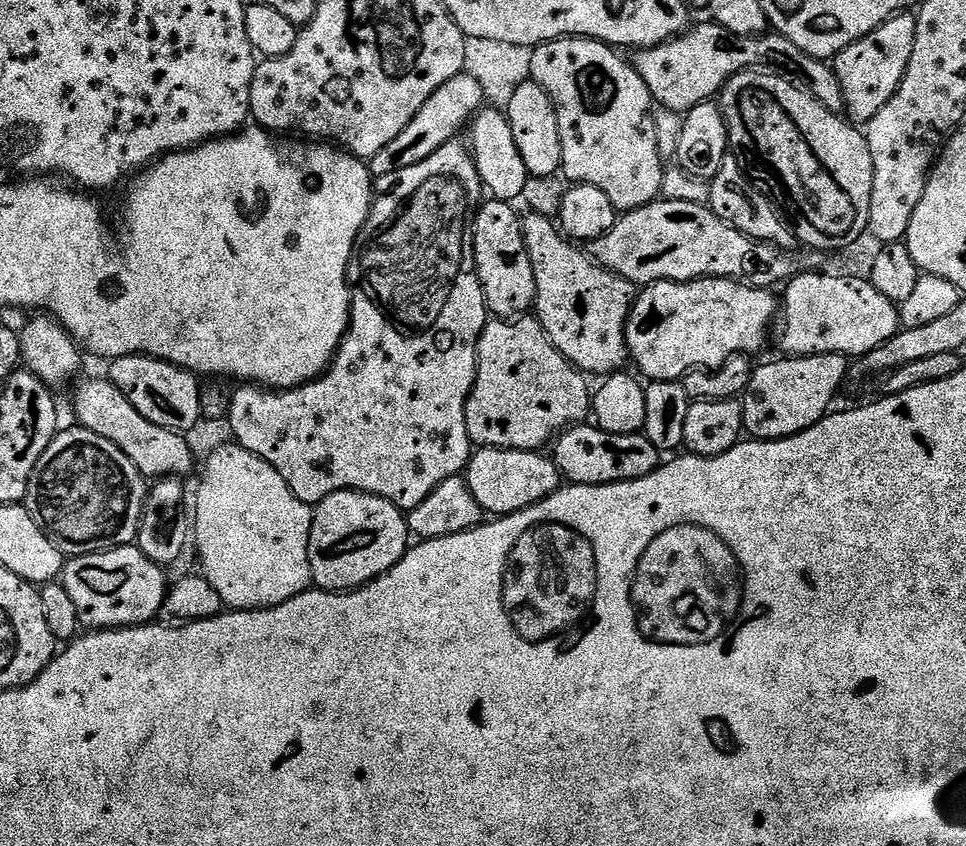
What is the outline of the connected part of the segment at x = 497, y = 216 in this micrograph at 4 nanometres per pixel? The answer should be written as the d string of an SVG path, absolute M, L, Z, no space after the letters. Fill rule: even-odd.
M485 199L481 203L476 221L472 227L474 234L474 254L476 273L484 291L488 311L496 318L520 318L536 302L534 266L530 266L530 254L524 241L524 225L521 213L516 213L506 200Z

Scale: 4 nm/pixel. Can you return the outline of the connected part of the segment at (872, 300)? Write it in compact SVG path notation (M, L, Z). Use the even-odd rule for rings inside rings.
M808 270L799 276L792 277L787 281L786 287L782 292L782 320L784 316L784 329L780 332L780 344L785 348L789 357L797 356L821 356L822 354L838 354L849 358L862 358L866 354L870 354L878 346L882 346L890 338L894 338L896 333L901 331L902 325L900 322L900 310L897 304L890 302L890 298L886 298L886 294L878 294L878 290L872 284L871 279L864 278L859 280L856 276L819 276L821 273L816 270Z

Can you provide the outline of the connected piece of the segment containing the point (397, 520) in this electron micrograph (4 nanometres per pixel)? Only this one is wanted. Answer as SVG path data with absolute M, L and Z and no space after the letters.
M335 492L315 505L312 513L308 553L313 585L325 592L361 588L386 575L409 547L408 521L399 508L369 492Z

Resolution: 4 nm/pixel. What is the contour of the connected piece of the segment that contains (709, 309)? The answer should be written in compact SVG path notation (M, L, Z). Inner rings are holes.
M705 276L703 280L659 280L656 284L649 284L643 289L644 292L635 297L632 313L628 315L628 325L626 326L626 342L628 343L628 354L631 363L640 367L641 377L649 376L649 381L674 380L679 381L688 375L689 372L700 370L715 370L731 358L741 354L753 354L768 340L768 327L772 324L772 319L778 316L778 296L775 291L766 288L753 288L751 284L744 283L743 280L727 280L721 276Z

